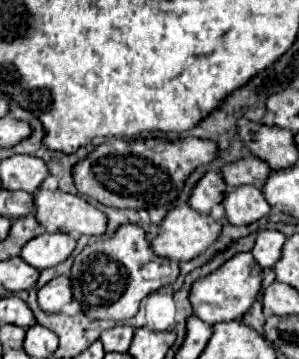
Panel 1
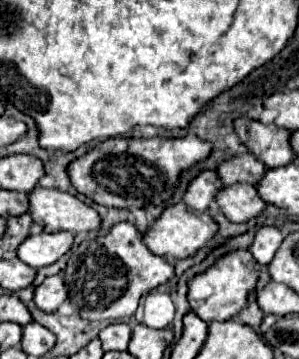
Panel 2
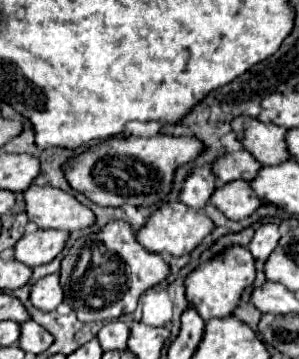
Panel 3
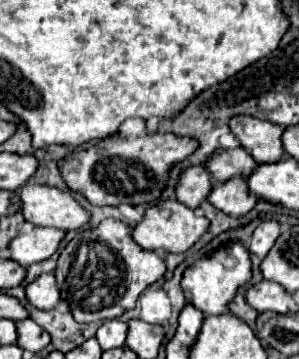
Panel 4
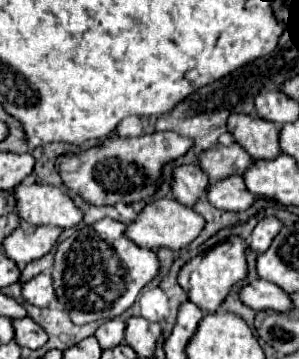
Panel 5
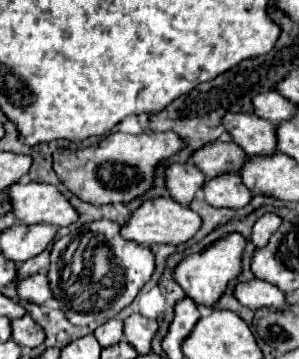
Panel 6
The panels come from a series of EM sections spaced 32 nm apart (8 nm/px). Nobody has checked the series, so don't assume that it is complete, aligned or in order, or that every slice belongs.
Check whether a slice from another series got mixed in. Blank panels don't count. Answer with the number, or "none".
none

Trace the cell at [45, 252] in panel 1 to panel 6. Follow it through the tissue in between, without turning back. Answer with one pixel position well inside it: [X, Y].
[19, 244]

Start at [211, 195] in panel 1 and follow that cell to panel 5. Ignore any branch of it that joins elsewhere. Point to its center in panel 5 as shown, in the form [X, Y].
[188, 181]

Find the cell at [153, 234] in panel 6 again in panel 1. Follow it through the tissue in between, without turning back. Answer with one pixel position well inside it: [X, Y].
[184, 235]

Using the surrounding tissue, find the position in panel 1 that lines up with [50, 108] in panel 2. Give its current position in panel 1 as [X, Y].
[50, 108]

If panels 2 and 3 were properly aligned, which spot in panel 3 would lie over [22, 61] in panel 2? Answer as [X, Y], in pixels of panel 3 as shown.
[22, 61]

